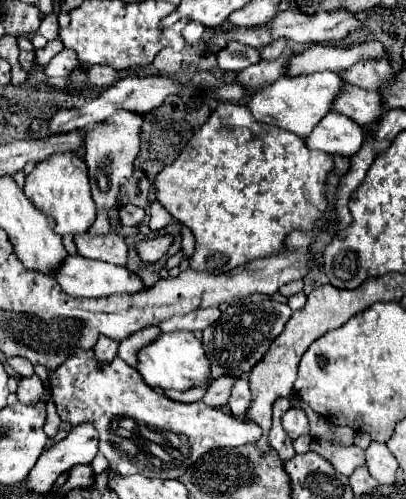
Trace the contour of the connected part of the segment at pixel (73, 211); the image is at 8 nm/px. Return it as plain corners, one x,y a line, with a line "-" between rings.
55,154
53,158
39,162
35,170
27,176
23,190
33,206
55,220
55,232
59,236
85,234
95,222
95,206
91,200
87,166
85,160
77,154

